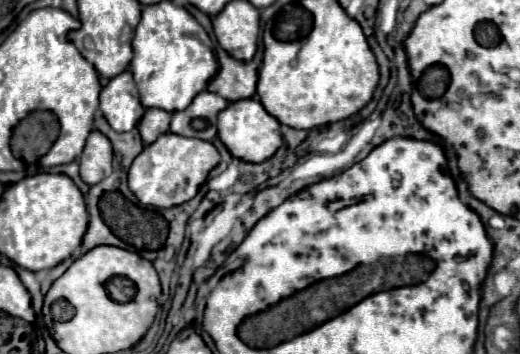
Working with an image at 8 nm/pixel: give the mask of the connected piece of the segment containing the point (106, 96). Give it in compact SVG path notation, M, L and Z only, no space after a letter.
M126 69L112 77L100 93L100 109L114 131L132 131L144 115L132 73Z

